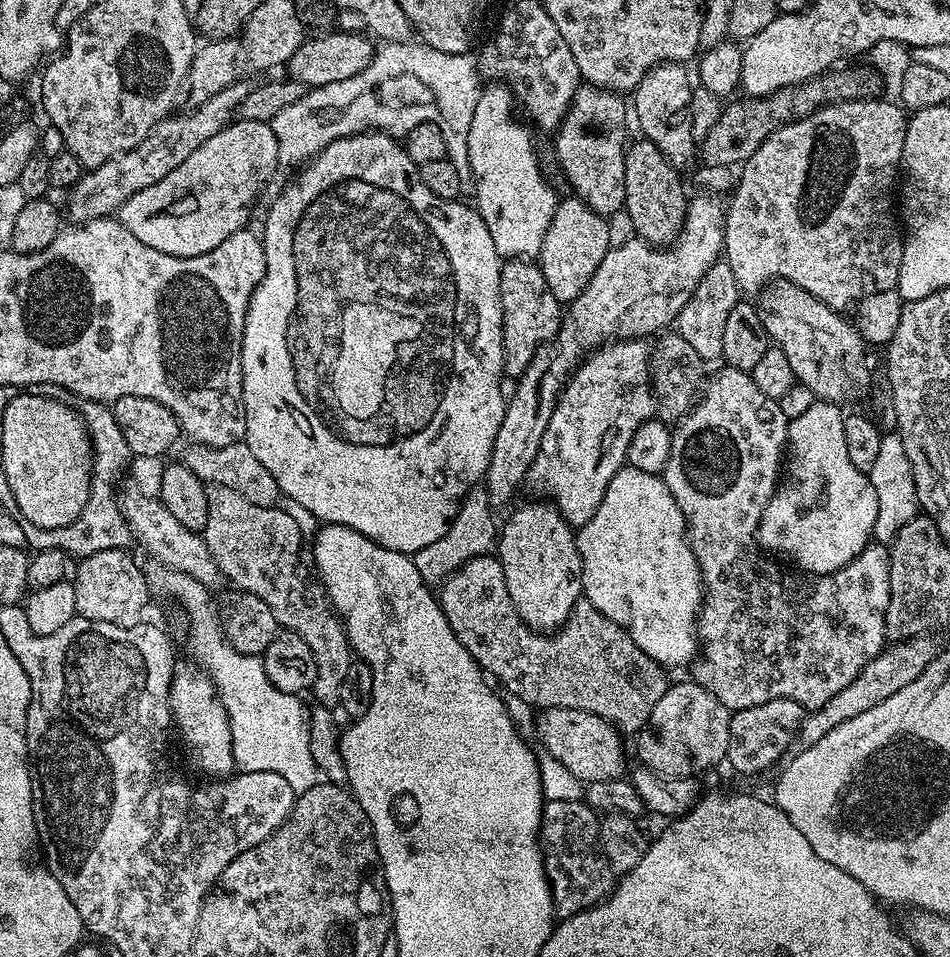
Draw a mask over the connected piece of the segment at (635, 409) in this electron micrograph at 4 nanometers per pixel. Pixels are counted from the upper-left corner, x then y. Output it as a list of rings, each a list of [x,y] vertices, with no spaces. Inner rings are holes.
[[[615,339],[584,357],[556,400],[526,484],[551,501],[573,529],[579,530],[594,518],[594,510],[606,498],[610,478],[625,467],[634,434],[645,420],[657,415],[651,362],[647,339]]]

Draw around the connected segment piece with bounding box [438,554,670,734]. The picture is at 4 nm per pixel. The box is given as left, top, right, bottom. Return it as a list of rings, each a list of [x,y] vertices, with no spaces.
[[[489,554],[470,558],[456,572],[450,573],[438,588],[440,609],[446,614],[446,622],[450,630],[470,650],[470,654],[493,681],[500,680],[499,687],[505,688],[518,700],[525,700],[533,709],[569,708],[570,710],[586,710],[596,714],[608,724],[615,726],[621,734],[639,733],[650,718],[654,706],[658,706],[658,698],[666,694],[670,683],[665,669],[650,654],[646,654],[630,638],[630,634],[618,622],[610,622],[606,614],[602,614],[589,600],[579,599],[567,622],[555,634],[538,632],[529,628],[528,623],[520,617],[514,606],[514,598],[510,598],[510,590],[506,590],[506,574],[502,570],[499,559]]]

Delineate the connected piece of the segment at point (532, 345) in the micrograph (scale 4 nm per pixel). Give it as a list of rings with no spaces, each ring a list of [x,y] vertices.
[[[508,258],[500,269],[500,305],[504,335],[504,375],[519,378],[534,354],[558,334],[562,305],[554,298],[539,263],[528,258]]]

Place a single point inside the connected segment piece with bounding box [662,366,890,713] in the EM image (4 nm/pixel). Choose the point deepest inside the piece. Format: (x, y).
(764, 636)

